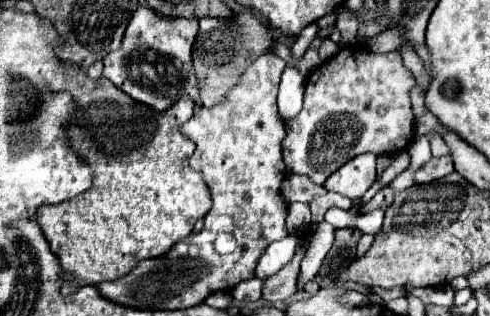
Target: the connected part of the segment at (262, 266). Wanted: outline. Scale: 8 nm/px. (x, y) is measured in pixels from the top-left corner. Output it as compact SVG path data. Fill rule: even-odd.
M294 234L286 236L284 240L278 240L278 242L270 244L268 250L264 252L264 256L260 258L258 266L256 266L256 276L260 280L266 280L266 278L274 276L282 266L286 266L292 260L296 244L298 244L298 236L294 236Z

